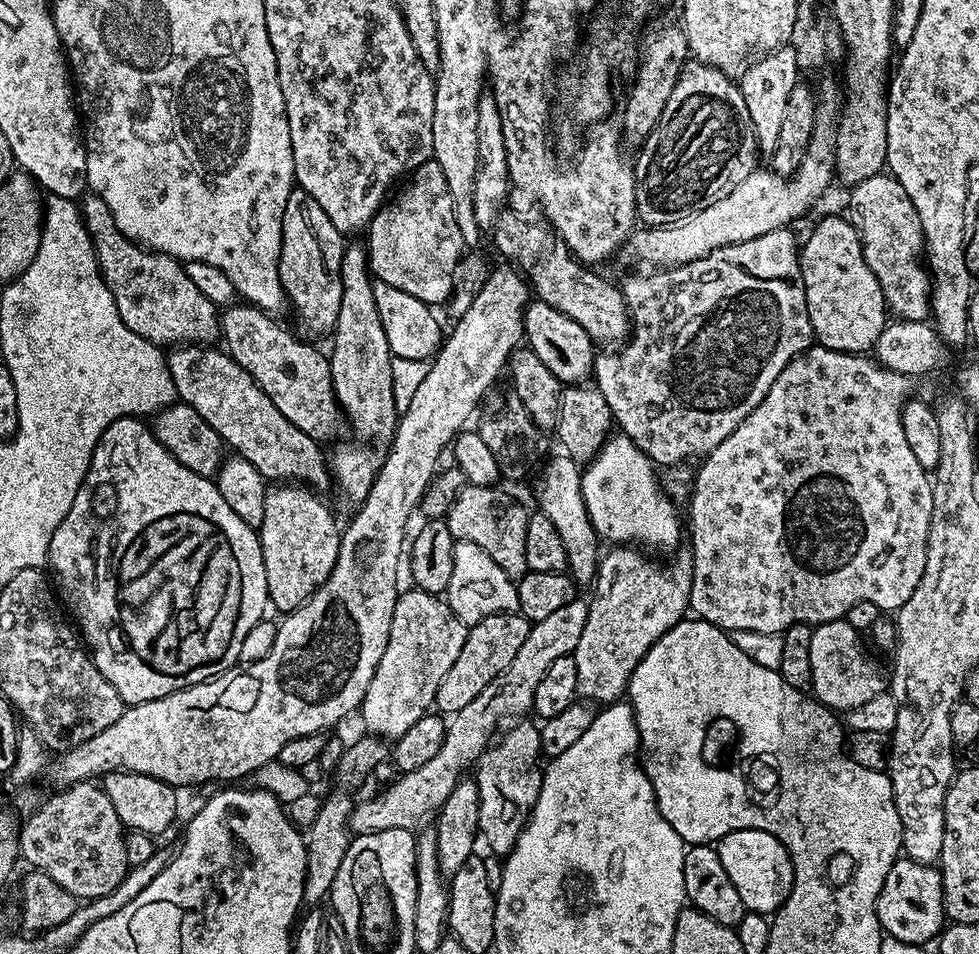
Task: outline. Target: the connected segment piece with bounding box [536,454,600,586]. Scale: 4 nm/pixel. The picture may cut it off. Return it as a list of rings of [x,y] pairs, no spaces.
[[[567,454],[553,455],[539,471],[536,482],[539,511],[550,518],[550,522],[558,529],[566,549],[568,572],[577,585],[593,583],[600,561],[600,539],[590,522],[589,511],[586,510],[585,499],[582,498],[582,470],[579,463]]]

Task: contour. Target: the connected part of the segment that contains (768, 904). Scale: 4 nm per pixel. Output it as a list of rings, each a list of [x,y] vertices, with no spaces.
[[[753,828],[734,830],[718,841],[715,850],[718,858],[722,858],[722,867],[726,869],[730,882],[734,882],[747,911],[775,914],[783,906],[792,889],[794,870],[786,846],[782,846],[774,834]]]

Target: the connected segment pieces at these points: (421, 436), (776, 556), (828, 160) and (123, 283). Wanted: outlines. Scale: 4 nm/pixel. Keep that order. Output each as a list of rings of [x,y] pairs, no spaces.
[[[493,267],[489,271],[486,278],[486,286],[482,286],[482,290],[478,290],[478,298],[474,298],[474,302],[470,302],[470,310],[466,310],[466,314],[462,314],[462,318],[451,325],[453,327],[452,333],[449,336],[447,333],[443,337],[440,351],[436,353],[434,359],[429,363],[426,378],[422,378],[422,383],[418,386],[418,391],[414,394],[413,400],[410,401],[410,406],[405,412],[399,413],[392,446],[388,449],[386,458],[374,478],[374,486],[370,486],[370,494],[366,494],[363,504],[355,509],[356,517],[349,522],[348,528],[346,524],[346,527],[340,533],[338,562],[334,562],[334,570],[330,574],[330,578],[326,578],[326,582],[322,587],[301,608],[296,608],[292,612],[287,613],[279,621],[276,637],[274,638],[274,646],[270,649],[270,654],[266,654],[266,658],[262,658],[253,664],[240,664],[235,668],[227,668],[221,676],[214,676],[211,680],[203,680],[200,684],[183,688],[177,692],[171,692],[162,698],[154,698],[141,704],[125,707],[122,718],[118,718],[118,722],[114,722],[114,726],[106,726],[106,730],[102,730],[102,734],[94,734],[94,738],[86,738],[86,742],[74,746],[68,752],[59,753],[55,757],[56,761],[54,759],[51,761],[50,772],[52,770],[52,780],[56,783],[56,786],[92,782],[97,778],[107,776],[110,772],[137,772],[138,774],[153,776],[173,786],[181,786],[180,784],[208,784],[211,780],[240,782],[243,781],[240,780],[243,776],[251,777],[260,767],[275,761],[279,757],[282,746],[286,746],[286,742],[306,734],[332,730],[328,728],[334,727],[343,716],[348,716],[351,712],[353,715],[359,709],[360,703],[363,702],[366,694],[366,686],[370,686],[370,678],[374,678],[374,670],[378,666],[378,662],[382,662],[382,654],[385,652],[386,642],[390,638],[390,622],[394,618],[394,606],[398,595],[396,579],[400,576],[400,555],[403,554],[404,556],[406,552],[406,538],[404,542],[404,535],[408,532],[408,523],[412,520],[412,511],[419,506],[420,499],[423,498],[424,491],[427,490],[428,483],[431,482],[432,475],[436,472],[436,463],[439,462],[440,455],[444,452],[444,447],[447,449],[465,425],[469,423],[467,420],[471,418],[472,411],[479,406],[480,399],[487,394],[492,383],[499,378],[500,372],[502,376],[502,373],[507,369],[508,360],[512,357],[513,350],[521,347],[522,341],[525,339],[524,312],[528,309],[530,303],[530,285],[515,267],[504,267],[508,268]]]
[[[813,346],[806,349],[800,356],[795,356],[786,366],[786,370],[782,370],[782,374],[778,374],[774,386],[770,386],[770,394],[766,394],[766,398],[762,398],[762,402],[758,402],[758,406],[754,406],[754,410],[740,423],[738,430],[734,430],[734,434],[730,434],[730,438],[723,440],[710,455],[703,457],[701,464],[704,465],[700,469],[698,467],[695,469],[690,497],[690,505],[692,504],[692,545],[690,545],[692,581],[690,582],[688,607],[699,619],[705,620],[707,624],[723,628],[729,634],[734,630],[758,630],[758,634],[782,634],[795,624],[811,624],[815,626],[825,624],[831,620],[845,619],[850,606],[854,606],[854,602],[874,602],[874,606],[878,606],[881,613],[892,614],[900,609],[903,604],[910,602],[910,594],[914,594],[914,590],[918,590],[918,582],[922,582],[922,570],[926,570],[926,550],[928,549],[928,535],[930,534],[930,518],[934,510],[934,498],[932,497],[932,480],[929,473],[920,465],[918,458],[914,458],[914,450],[910,450],[910,446],[906,442],[906,434],[902,430],[902,414],[904,413],[905,404],[913,395],[912,384],[914,384],[914,380],[913,377],[903,376],[894,370],[883,368],[875,359],[869,358],[867,360],[868,358],[864,354],[839,352],[823,346]]]
[[[818,122],[810,138],[806,158],[802,158],[802,164],[793,176],[780,176],[771,170],[752,172],[743,182],[738,182],[738,186],[734,186],[726,198],[718,198],[714,206],[695,209],[673,224],[644,226],[633,231],[626,241],[626,248],[638,259],[645,260],[648,266],[661,269],[689,264],[722,246],[750,242],[750,238],[770,234],[770,230],[789,227],[793,223],[791,220],[806,215],[808,207],[827,190],[828,183],[834,180],[835,171],[836,124]]]
[[[95,194],[79,201],[80,217],[96,251],[102,278],[114,294],[114,306],[122,314],[122,322],[142,338],[157,346],[211,345],[221,339],[218,305],[210,302],[186,274],[184,264],[161,252],[153,252],[135,240],[126,238],[110,214],[110,206]]]

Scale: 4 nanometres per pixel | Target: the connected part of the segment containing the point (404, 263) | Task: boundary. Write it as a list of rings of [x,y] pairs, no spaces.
[[[434,159],[422,162],[407,177],[408,185],[396,196],[396,201],[385,203],[366,229],[366,247],[370,271],[377,280],[386,282],[406,294],[414,294],[423,304],[443,305],[452,295],[454,262],[465,255],[466,245],[454,220],[454,202],[442,168]]]

